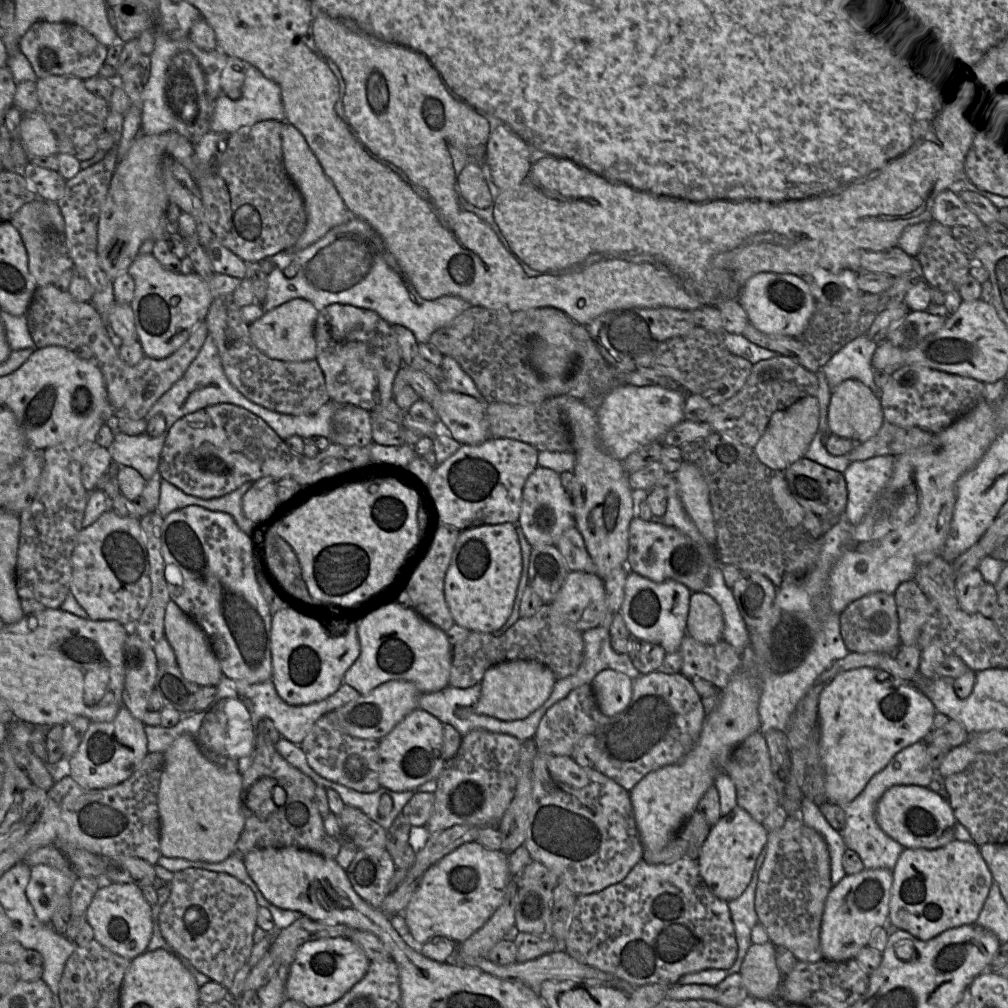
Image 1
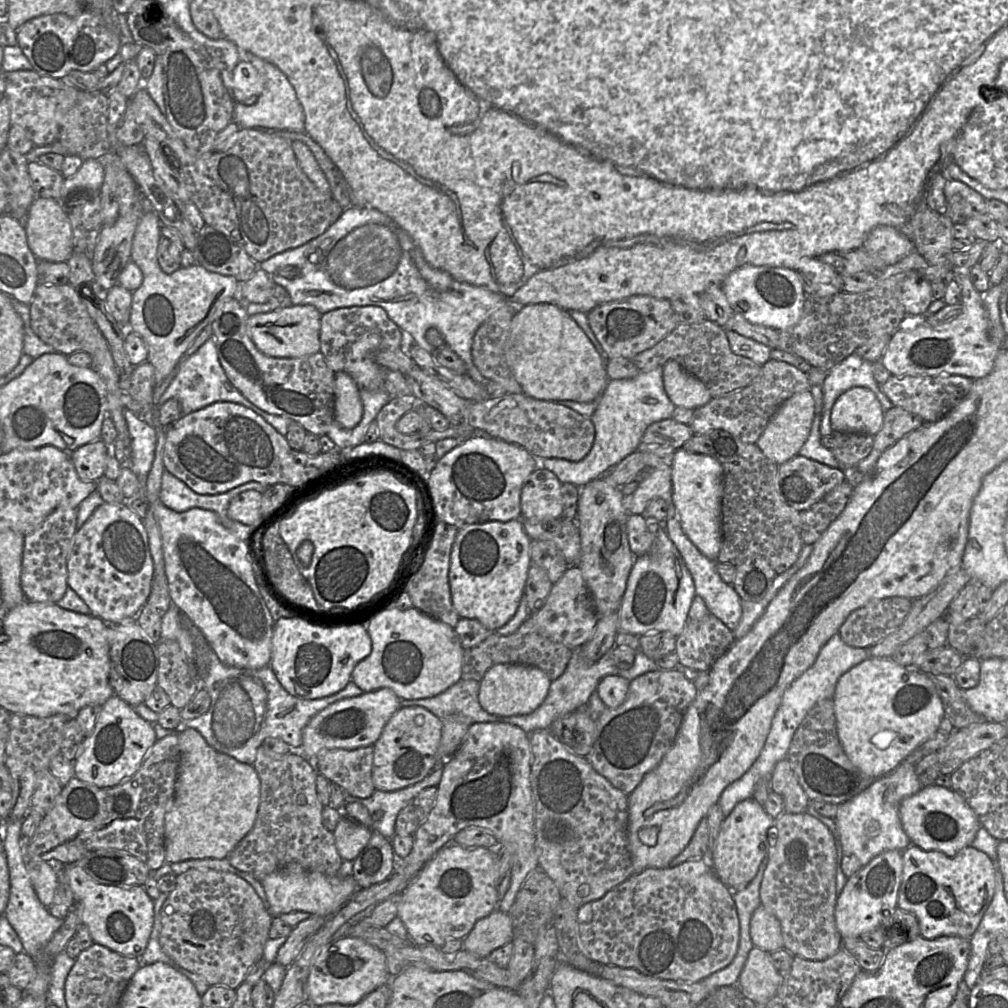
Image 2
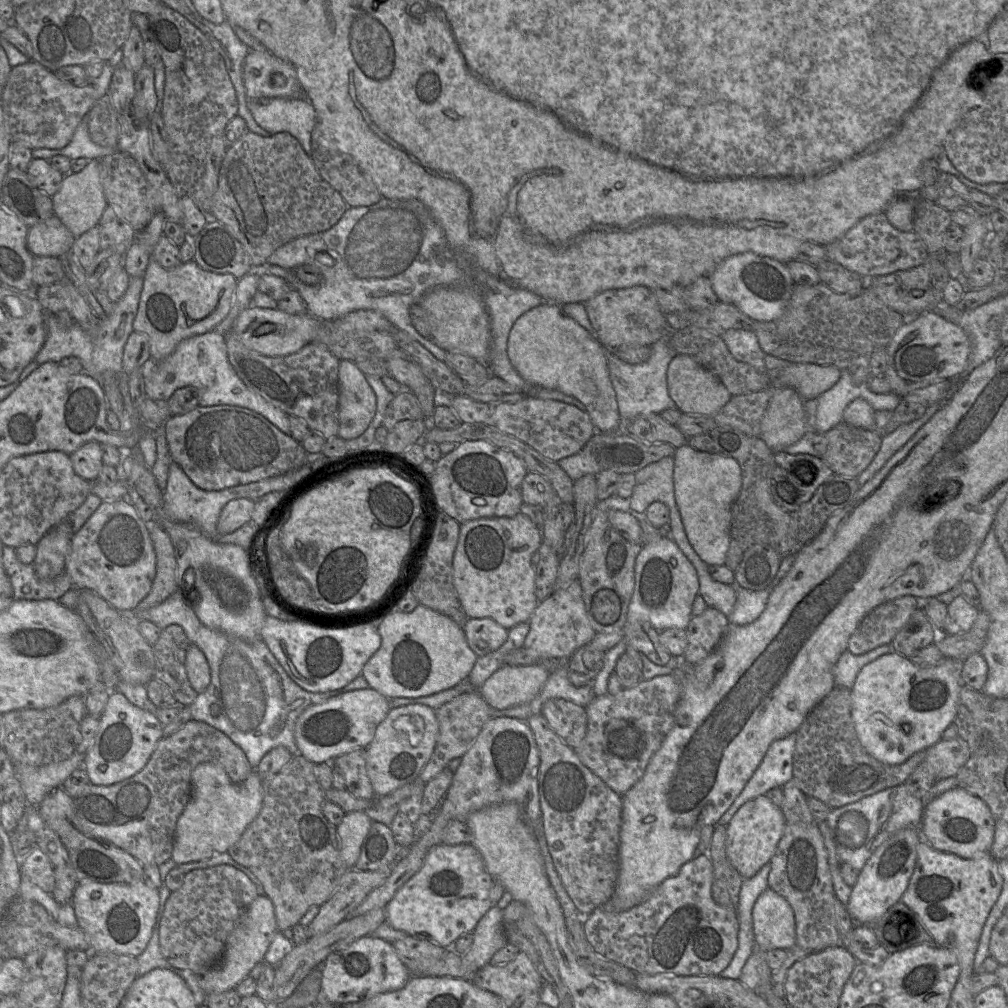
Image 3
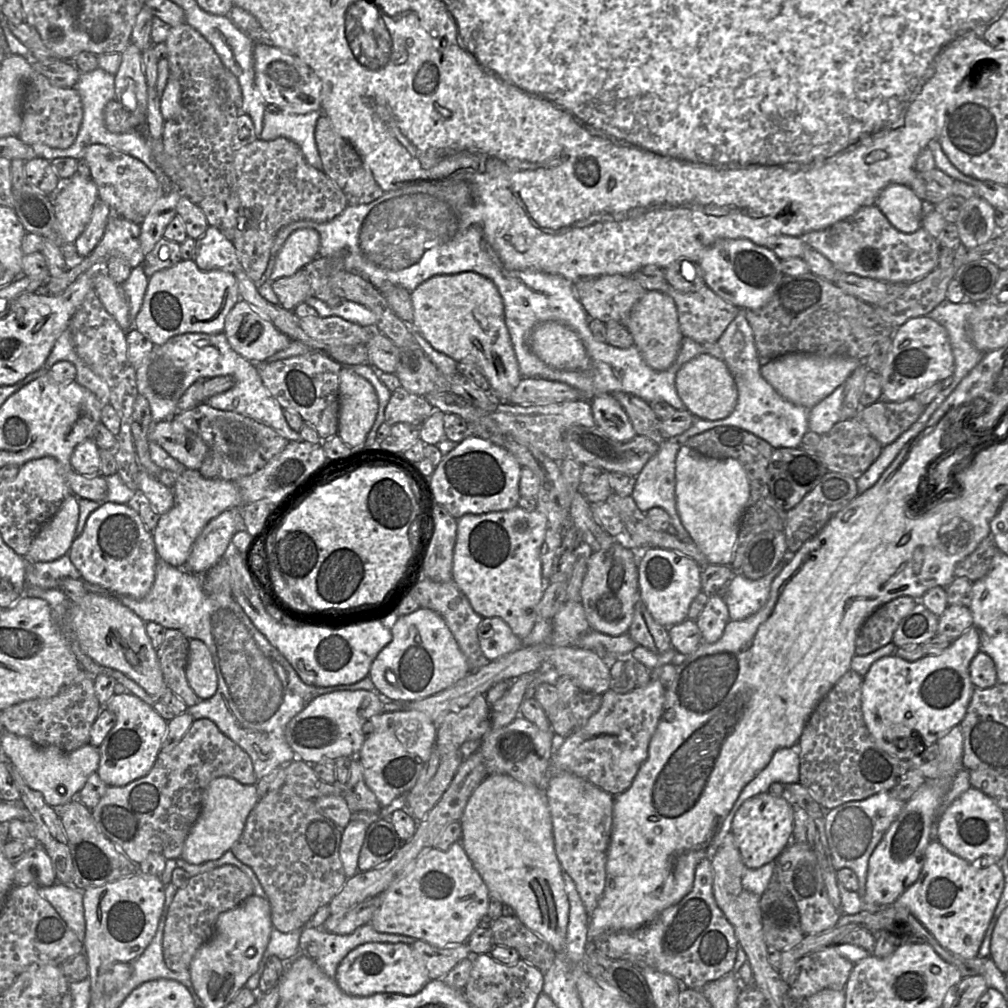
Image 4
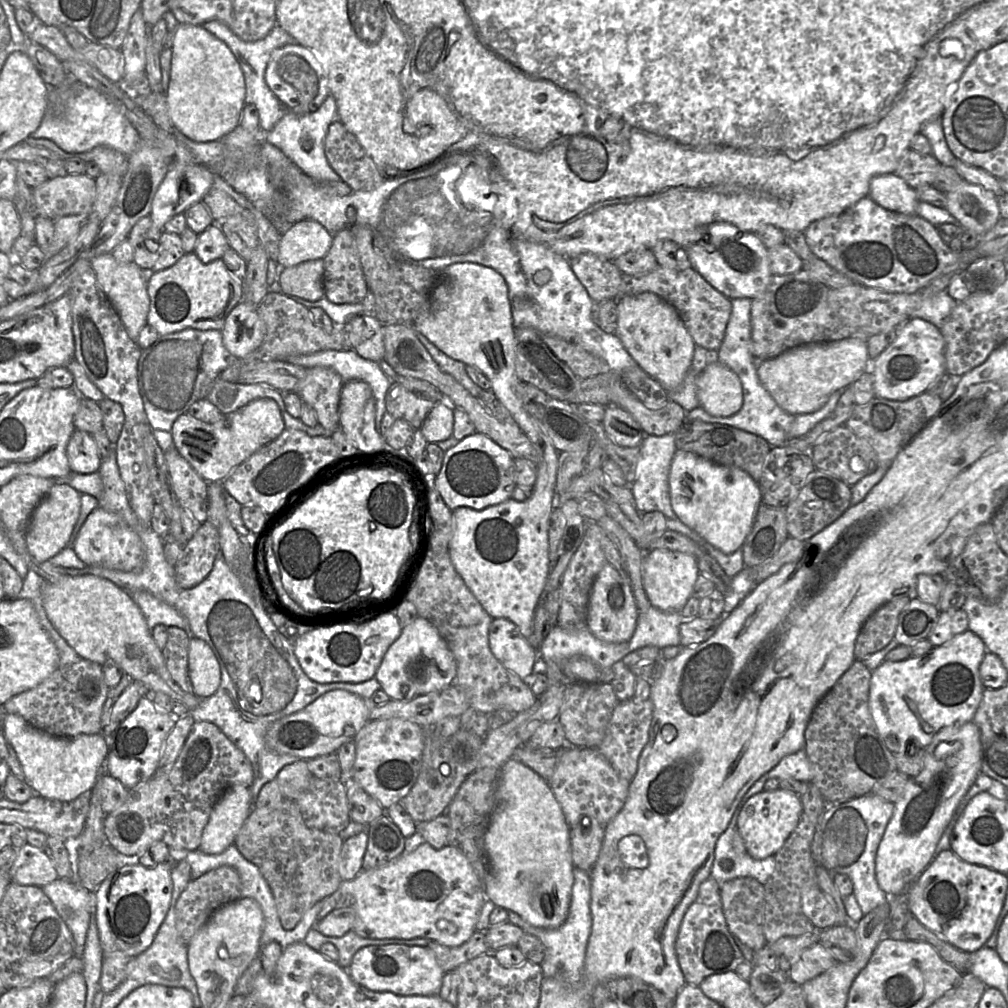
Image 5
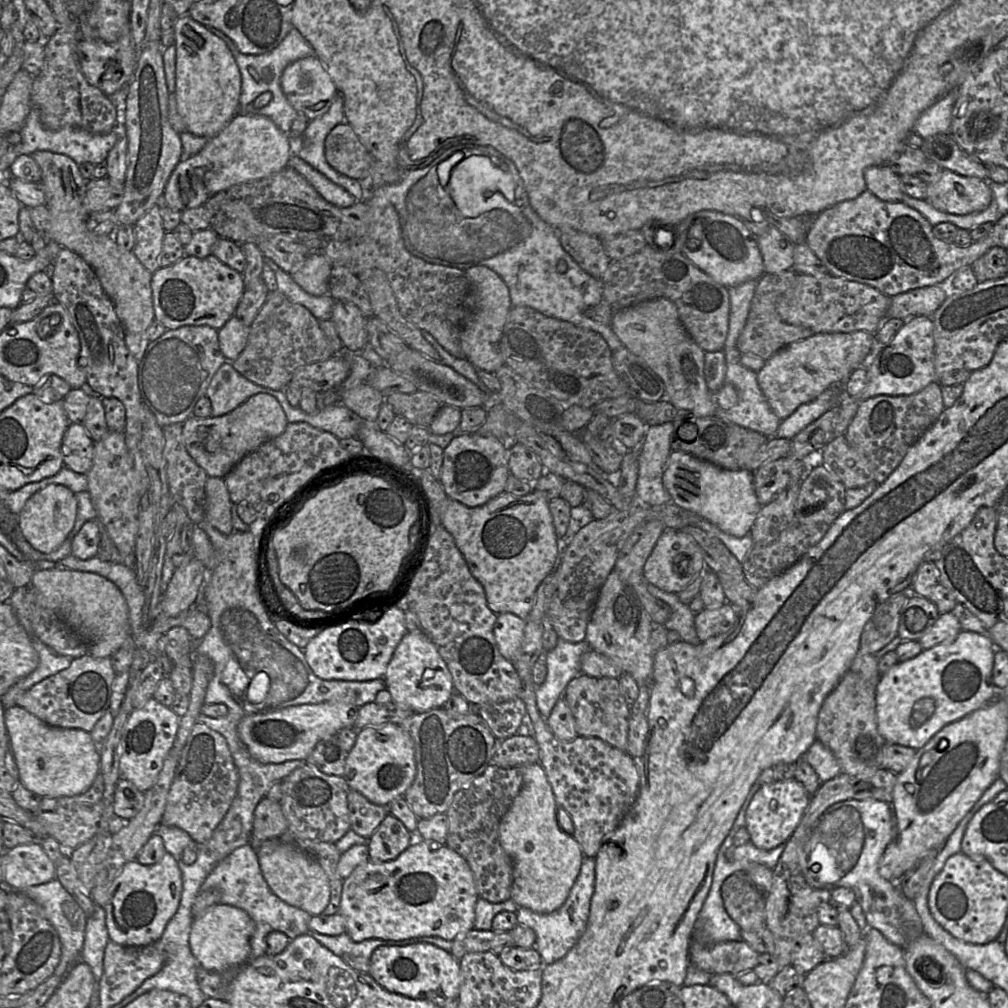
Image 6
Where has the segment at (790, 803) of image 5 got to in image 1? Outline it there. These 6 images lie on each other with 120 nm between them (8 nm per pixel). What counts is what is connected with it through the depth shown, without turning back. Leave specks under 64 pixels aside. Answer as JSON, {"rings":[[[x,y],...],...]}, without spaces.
{"rings":[[[739,806],[711,827],[697,863],[700,876],[716,897],[729,903],[741,896],[750,883],[757,858],[767,844],[768,835],[763,823],[757,822]]]}

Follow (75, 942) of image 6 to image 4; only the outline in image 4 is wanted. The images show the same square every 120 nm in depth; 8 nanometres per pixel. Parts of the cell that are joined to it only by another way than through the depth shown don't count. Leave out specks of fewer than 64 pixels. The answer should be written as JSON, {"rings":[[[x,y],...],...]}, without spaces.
{"rings":[[[57,881],[52,886],[38,887],[39,894],[54,907],[80,940],[84,940],[86,934],[83,891],[72,884]]]}

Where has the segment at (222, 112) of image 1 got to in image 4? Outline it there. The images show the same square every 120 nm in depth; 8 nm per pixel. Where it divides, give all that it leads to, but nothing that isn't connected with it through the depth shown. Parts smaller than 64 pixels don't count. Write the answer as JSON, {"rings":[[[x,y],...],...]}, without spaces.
{"rings":[[[267,105],[263,117],[263,129],[260,139],[269,141],[279,137],[296,143],[306,161],[322,171],[322,162],[315,142],[315,127],[321,110],[307,113],[292,112],[294,107],[281,110],[276,105]]]}

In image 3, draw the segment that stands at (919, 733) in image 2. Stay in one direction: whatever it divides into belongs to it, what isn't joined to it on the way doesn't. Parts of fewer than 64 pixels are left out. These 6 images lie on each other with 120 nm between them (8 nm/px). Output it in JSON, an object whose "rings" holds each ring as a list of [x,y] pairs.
{"rings":[[[894,650],[866,664],[851,688],[852,719],[859,741],[880,762],[899,765],[913,754],[928,749],[942,739],[944,730],[954,721],[962,686],[964,660],[946,658],[932,667],[920,667]]]}

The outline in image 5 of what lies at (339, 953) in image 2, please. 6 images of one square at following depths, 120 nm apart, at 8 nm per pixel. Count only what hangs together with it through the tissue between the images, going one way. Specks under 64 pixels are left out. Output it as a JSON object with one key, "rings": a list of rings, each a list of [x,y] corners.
{"rings":[[[389,944],[367,946],[355,953],[349,966],[351,979],[374,992],[392,992],[400,996],[439,995],[445,972],[429,947]]]}

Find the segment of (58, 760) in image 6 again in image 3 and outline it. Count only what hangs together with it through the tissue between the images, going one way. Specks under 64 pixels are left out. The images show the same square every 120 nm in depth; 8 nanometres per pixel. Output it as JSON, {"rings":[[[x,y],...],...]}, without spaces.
{"rings":[[[74,752],[66,760],[44,766],[16,763],[15,772],[28,802],[39,805],[54,788],[62,787],[68,776],[83,765],[84,754]]]}

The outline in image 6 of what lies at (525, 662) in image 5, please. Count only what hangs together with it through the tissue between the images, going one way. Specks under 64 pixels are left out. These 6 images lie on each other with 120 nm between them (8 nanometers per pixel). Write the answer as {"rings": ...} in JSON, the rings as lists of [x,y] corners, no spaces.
{"rings":[[[511,613],[497,615],[493,630],[495,641],[500,654],[513,665],[522,647],[526,623]]]}

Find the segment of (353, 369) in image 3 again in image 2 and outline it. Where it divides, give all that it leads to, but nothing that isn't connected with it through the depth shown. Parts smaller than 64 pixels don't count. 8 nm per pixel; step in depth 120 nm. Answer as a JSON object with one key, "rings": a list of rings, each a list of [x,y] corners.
{"rings":[[[346,372],[335,373],[334,378],[334,420],[346,429],[358,425],[363,415],[360,389]]]}

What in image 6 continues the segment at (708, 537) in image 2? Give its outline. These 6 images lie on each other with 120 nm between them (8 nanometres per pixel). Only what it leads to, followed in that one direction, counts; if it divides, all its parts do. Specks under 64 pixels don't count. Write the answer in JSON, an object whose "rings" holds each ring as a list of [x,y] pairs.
{"rings":[[[672,451],[663,474],[663,485],[674,504],[699,515],[723,532],[741,538],[749,534],[762,509],[753,479],[753,471],[728,470],[690,454]]]}

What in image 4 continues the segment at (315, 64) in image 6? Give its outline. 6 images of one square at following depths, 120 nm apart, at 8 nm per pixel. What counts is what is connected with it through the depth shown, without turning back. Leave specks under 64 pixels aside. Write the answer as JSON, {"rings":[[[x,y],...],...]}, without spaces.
{"rings":[[[255,42],[253,56],[255,84],[267,105],[276,105],[281,110],[286,110],[287,107],[294,107],[292,112],[295,113],[321,110],[321,80],[299,57],[275,47],[272,43],[264,42]]]}

